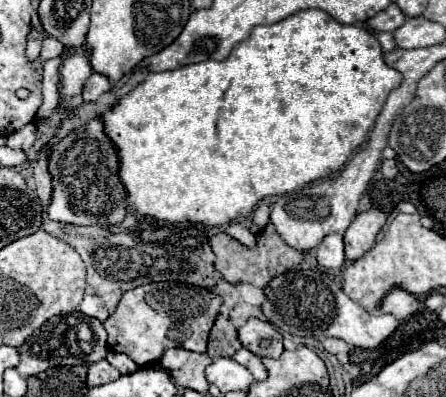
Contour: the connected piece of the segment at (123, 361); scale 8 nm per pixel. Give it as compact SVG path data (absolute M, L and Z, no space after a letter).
M111 352L107 356L107 362L113 364L121 374L129 374L133 370L137 370L137 364L127 356L127 354L119 354L119 352Z

